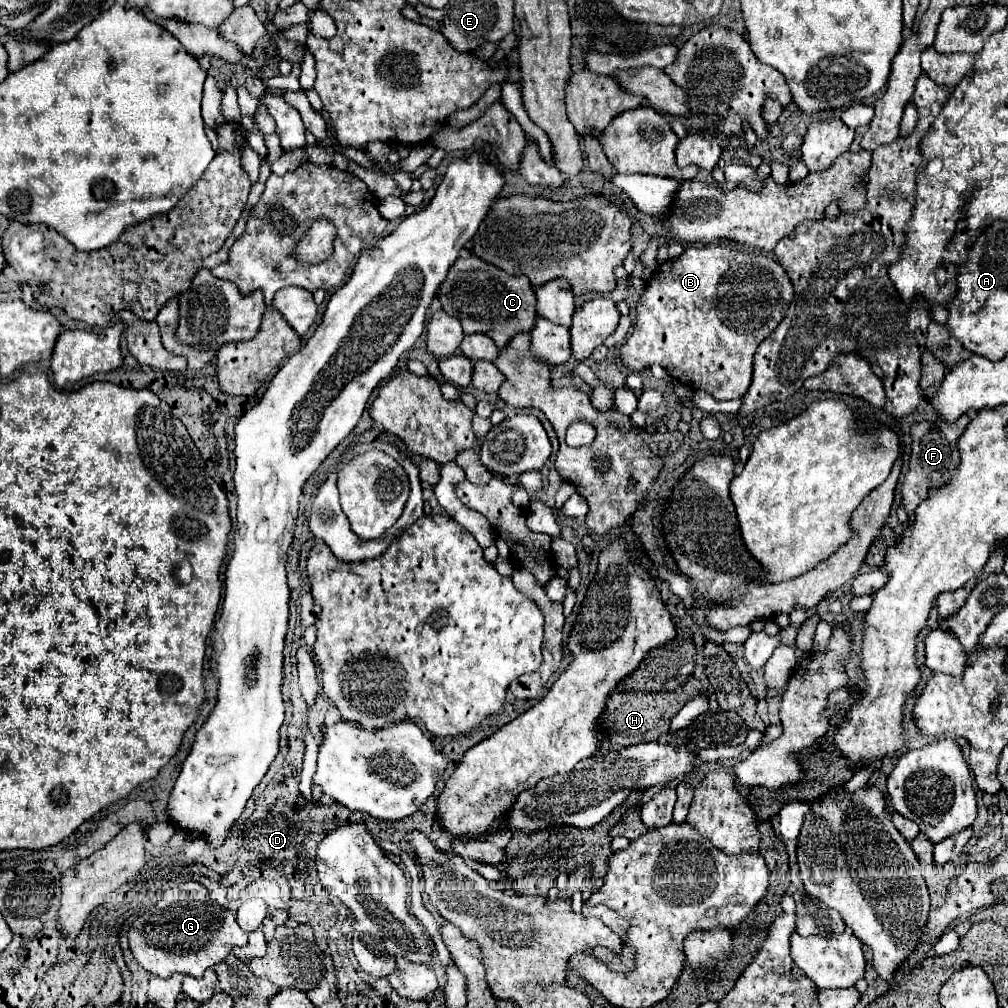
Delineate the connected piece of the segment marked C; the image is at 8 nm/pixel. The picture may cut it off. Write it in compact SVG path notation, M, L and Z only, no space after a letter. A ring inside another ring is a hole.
M472 254L460 256L454 262L438 296L442 300L442 310L456 316L466 334L486 334L498 348L506 348L516 334L530 332L536 322L536 298L530 280L526 276L510 276Z

